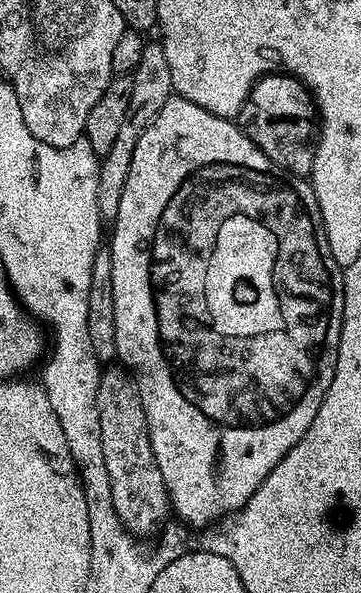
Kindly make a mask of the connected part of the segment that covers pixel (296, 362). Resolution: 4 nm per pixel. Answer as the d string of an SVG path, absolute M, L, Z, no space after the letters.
M177 95L170 97L164 107L160 107L160 115L152 119L152 123L140 135L136 143L136 151L132 151L132 167L128 171L128 183L124 183L124 195L120 195L120 211L112 223L114 238L108 241L108 248L112 255L112 295L116 295L116 351L117 360L132 374L134 382L138 384L140 399L144 403L144 415L148 415L148 435L152 439L152 451L156 454L156 463L160 467L160 475L164 475L166 490L170 496L170 508L173 516L181 524L193 527L198 531L205 530L223 519L229 518L238 512L252 499L252 495L264 483L266 476L304 439L308 427L312 427L312 419L320 411L320 403L324 403L324 395L328 395L328 387L332 387L332 379L336 371L336 359L338 358L338 344L340 343L340 331L342 330L342 312L344 311L344 283L342 275L344 270L338 266L336 259L332 259L332 247L328 247L328 235L324 235L324 223L320 215L318 200L314 194L314 187L304 177L292 175L286 169L281 169L260 147L248 139L248 135L242 130L241 125L235 123L229 117L221 117L188 99Z

